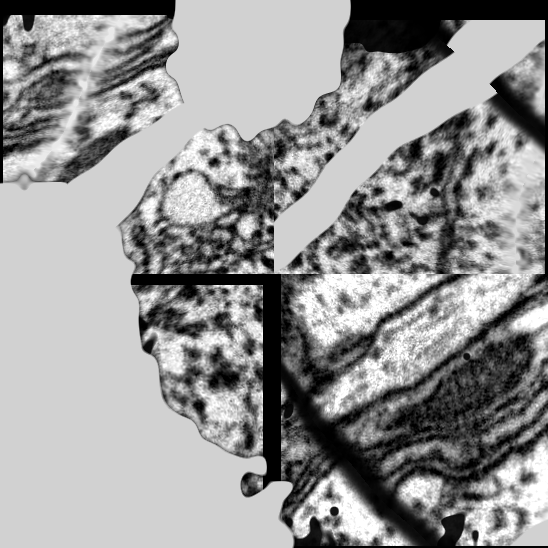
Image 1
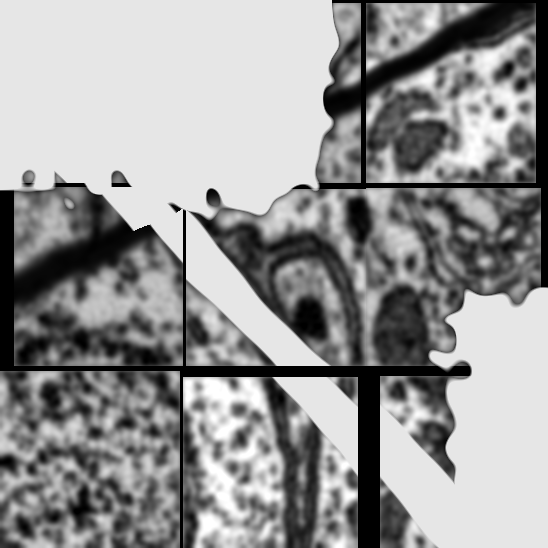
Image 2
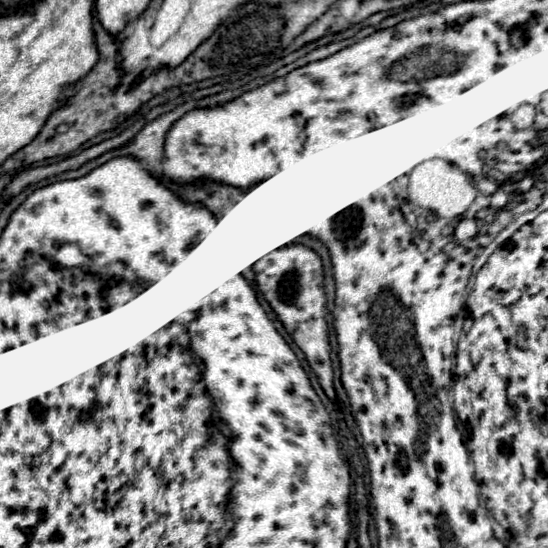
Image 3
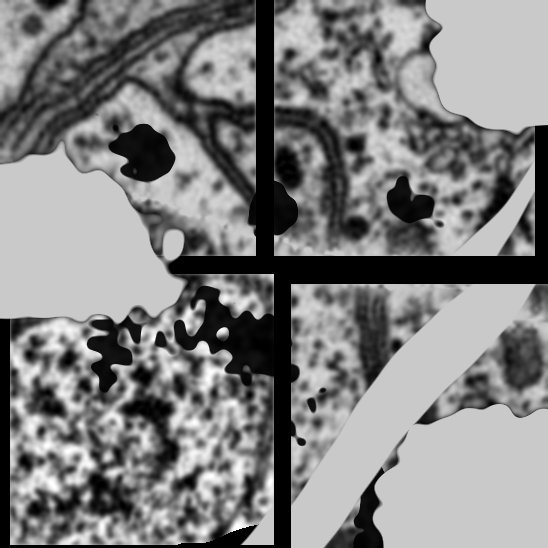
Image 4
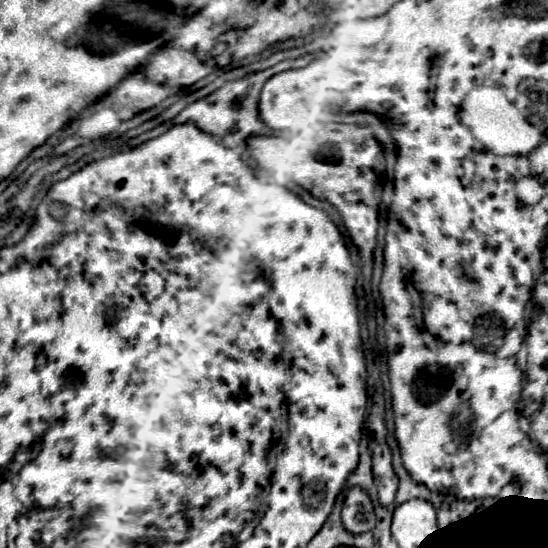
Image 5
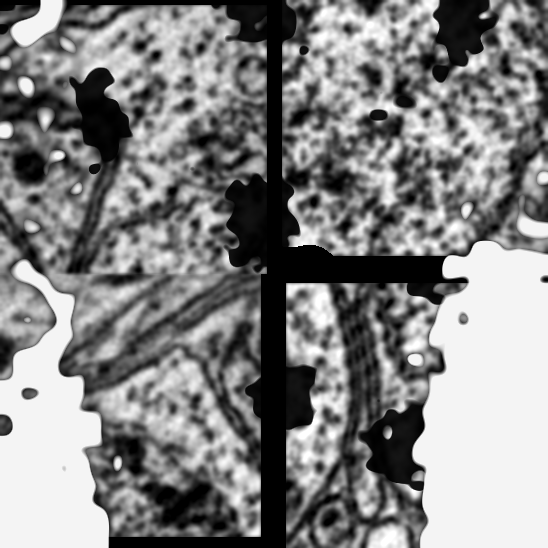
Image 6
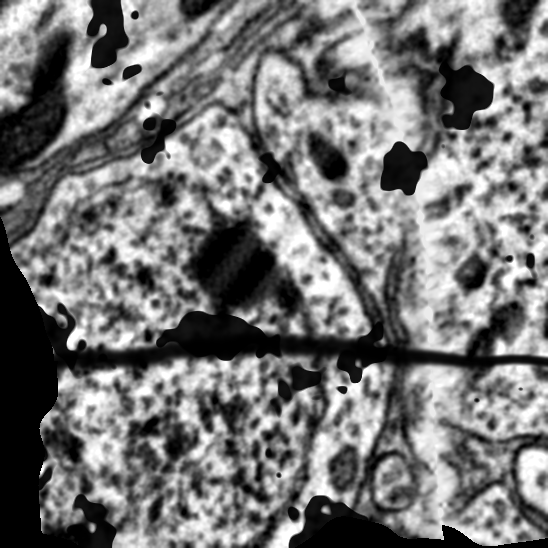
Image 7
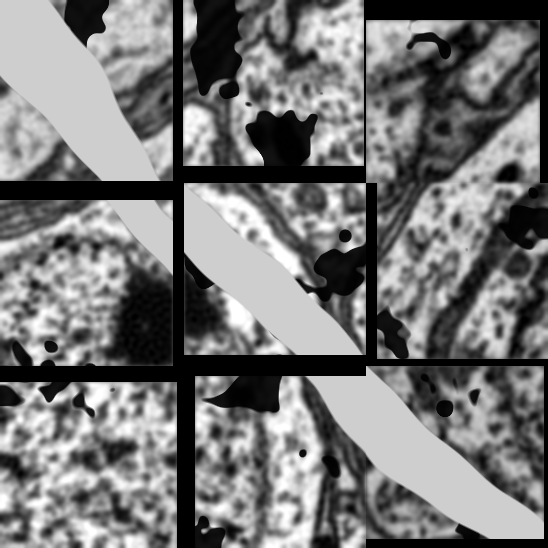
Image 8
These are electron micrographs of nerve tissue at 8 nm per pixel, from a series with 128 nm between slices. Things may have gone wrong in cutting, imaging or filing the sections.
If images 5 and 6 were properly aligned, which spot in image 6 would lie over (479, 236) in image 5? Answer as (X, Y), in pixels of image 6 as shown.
(175, 251)

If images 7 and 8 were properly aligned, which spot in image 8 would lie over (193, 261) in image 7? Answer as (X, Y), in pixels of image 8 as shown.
(118, 321)

